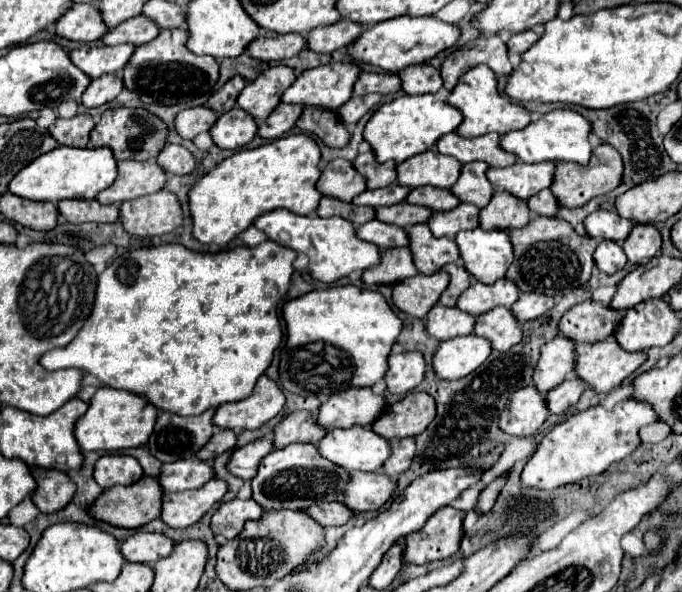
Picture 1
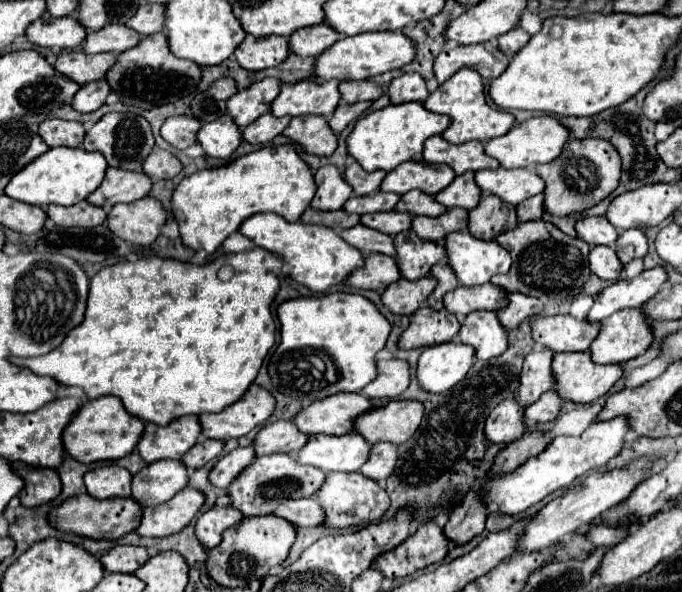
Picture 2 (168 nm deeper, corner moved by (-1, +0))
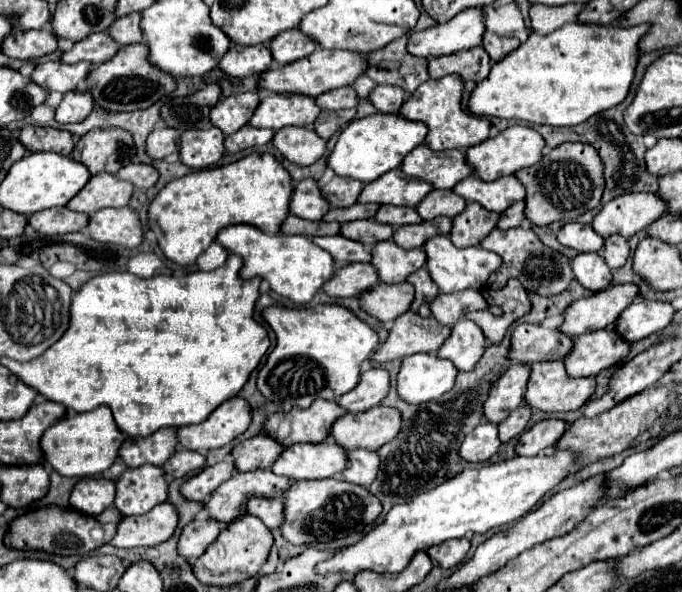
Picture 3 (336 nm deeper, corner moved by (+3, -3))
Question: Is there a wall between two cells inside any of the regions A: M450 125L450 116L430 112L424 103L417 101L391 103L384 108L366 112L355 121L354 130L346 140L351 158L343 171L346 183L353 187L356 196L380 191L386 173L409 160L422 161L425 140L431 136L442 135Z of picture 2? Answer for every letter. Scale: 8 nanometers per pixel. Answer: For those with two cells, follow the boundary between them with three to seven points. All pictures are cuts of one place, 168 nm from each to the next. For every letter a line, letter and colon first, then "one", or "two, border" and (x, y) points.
A: two, border (351, 158), (367, 171), (382, 170), (385, 173)

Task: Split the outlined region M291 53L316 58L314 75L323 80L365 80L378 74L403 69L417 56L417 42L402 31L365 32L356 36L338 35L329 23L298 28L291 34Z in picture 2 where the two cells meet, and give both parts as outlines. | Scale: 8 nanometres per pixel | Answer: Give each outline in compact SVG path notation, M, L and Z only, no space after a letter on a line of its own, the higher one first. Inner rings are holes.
M324 23L298 28L288 39L291 53L317 59L317 56L331 48L339 38L342 35L338 35L329 23Z
M402 31L365 32L339 38L331 48L317 56L314 75L323 80L365 80L378 74L403 69L417 56L417 42Z

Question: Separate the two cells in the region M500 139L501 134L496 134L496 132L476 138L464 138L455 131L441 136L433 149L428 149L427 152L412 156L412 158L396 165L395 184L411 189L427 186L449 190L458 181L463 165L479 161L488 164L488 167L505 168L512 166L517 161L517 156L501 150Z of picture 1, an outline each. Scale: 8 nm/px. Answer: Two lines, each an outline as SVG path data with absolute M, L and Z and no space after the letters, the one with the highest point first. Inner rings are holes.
M454 131L441 136L434 148L439 154L452 156L463 165L479 161L488 164L488 167L512 166L517 161L517 156L501 150L500 139L501 134L496 134L496 132L476 138L464 138Z
M428 149L396 165L396 181L400 187L435 187L449 190L458 181L463 164L452 156Z

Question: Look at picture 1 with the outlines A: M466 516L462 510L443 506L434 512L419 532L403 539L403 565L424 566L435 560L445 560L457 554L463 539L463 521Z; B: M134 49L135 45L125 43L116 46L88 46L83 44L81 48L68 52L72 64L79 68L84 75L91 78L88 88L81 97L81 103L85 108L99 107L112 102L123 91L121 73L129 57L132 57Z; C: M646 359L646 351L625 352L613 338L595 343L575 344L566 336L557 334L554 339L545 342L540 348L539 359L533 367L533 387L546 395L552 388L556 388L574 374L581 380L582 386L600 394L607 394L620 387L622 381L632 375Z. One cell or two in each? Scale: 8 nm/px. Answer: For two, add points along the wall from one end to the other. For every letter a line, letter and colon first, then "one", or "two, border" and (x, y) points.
A: one
B: two, border (120, 73), (104, 73), (91, 79)
C: two, border (575, 344), (572, 361), (572, 371), (574, 373)

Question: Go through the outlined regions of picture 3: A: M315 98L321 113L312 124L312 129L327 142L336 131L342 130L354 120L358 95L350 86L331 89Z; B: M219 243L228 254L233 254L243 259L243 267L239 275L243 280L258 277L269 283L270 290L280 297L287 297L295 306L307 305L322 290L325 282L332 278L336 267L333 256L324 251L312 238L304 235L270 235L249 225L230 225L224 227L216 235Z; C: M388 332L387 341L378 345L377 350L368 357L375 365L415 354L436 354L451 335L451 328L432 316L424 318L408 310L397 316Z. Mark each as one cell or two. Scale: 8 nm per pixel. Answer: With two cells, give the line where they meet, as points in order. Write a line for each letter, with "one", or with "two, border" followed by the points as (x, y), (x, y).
A: two, border (354, 108), (338, 110), (322, 110)
B: one
C: one

